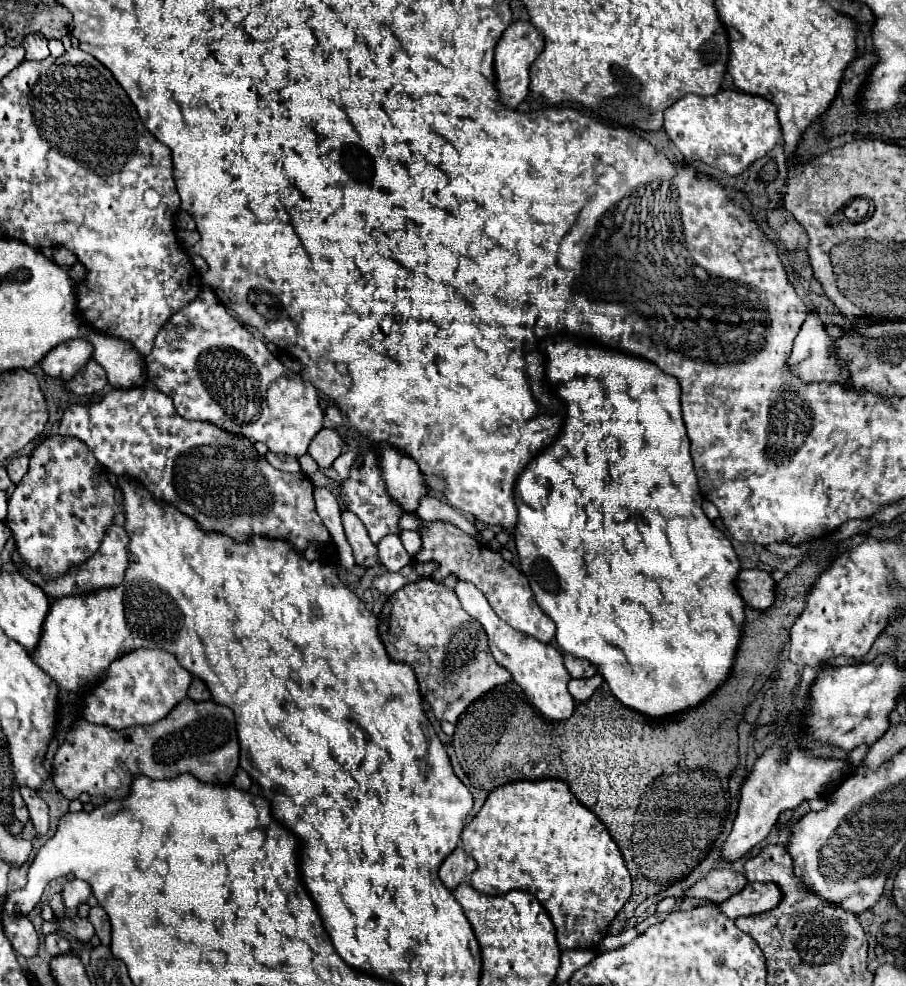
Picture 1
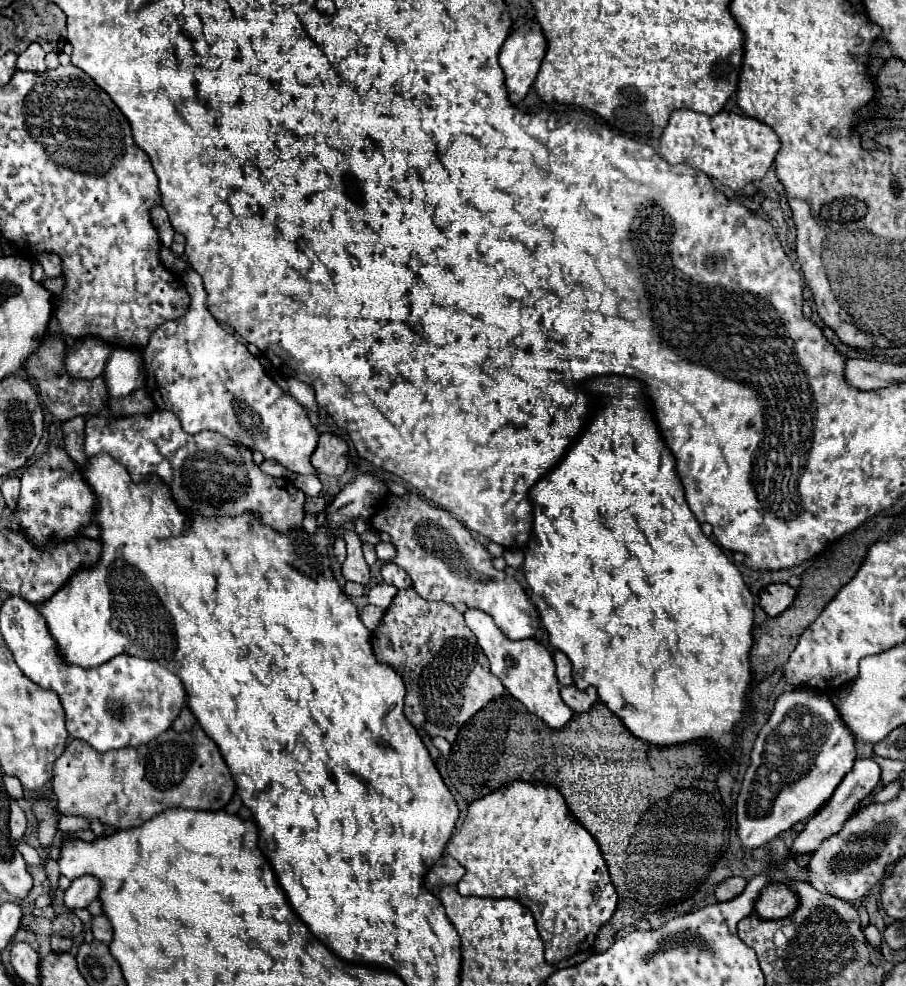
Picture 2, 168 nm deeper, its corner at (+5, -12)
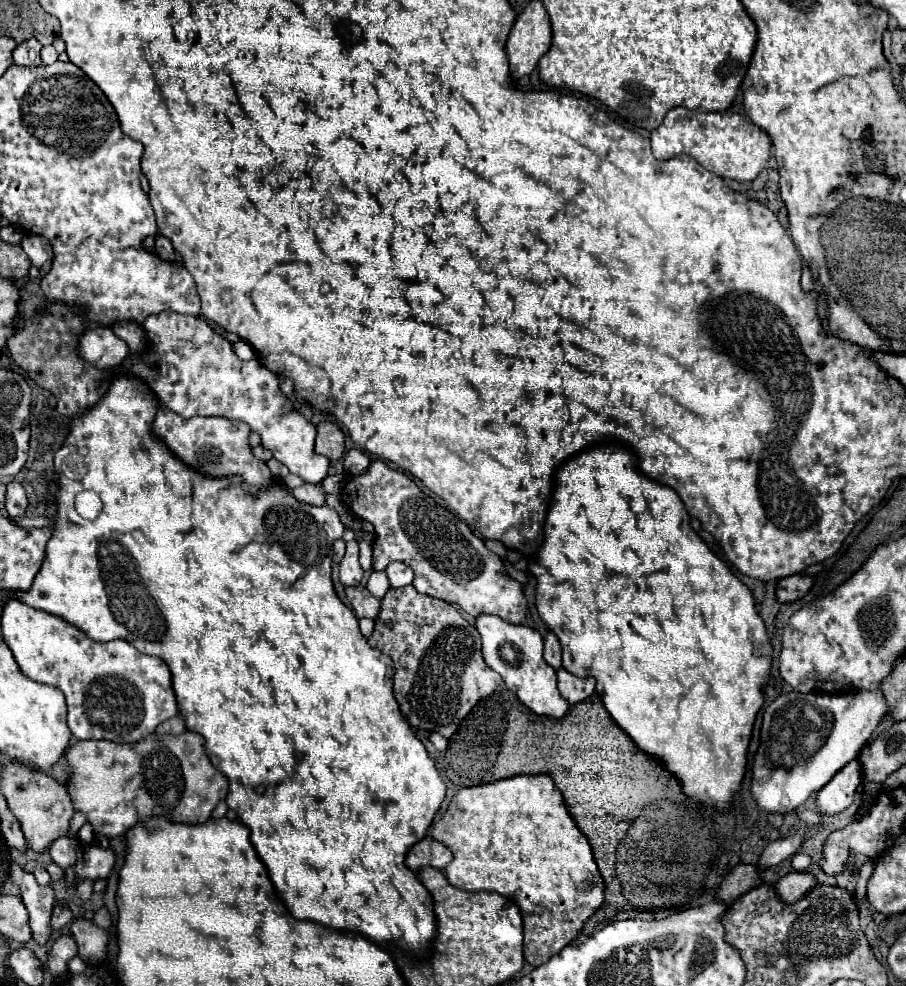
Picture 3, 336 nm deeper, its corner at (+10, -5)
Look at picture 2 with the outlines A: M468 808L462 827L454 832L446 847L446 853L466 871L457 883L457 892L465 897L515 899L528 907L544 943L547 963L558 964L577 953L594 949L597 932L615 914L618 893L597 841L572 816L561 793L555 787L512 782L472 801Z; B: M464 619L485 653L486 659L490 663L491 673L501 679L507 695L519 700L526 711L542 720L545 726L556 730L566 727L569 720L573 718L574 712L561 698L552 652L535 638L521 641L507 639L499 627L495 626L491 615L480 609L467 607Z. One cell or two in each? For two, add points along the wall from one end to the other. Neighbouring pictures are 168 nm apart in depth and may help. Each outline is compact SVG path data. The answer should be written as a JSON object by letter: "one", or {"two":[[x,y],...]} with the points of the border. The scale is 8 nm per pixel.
{"A":"one","B":"one"}

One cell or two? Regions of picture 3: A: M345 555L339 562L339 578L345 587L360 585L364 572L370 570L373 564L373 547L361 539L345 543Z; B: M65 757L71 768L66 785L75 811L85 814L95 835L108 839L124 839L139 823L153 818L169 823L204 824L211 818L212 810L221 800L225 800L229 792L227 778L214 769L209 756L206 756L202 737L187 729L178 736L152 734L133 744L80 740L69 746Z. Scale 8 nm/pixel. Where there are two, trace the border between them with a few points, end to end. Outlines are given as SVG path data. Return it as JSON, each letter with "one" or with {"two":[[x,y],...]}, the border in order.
{"A":{"two":[[359,542],[358,560],[364,571]]},"B":"one"}

